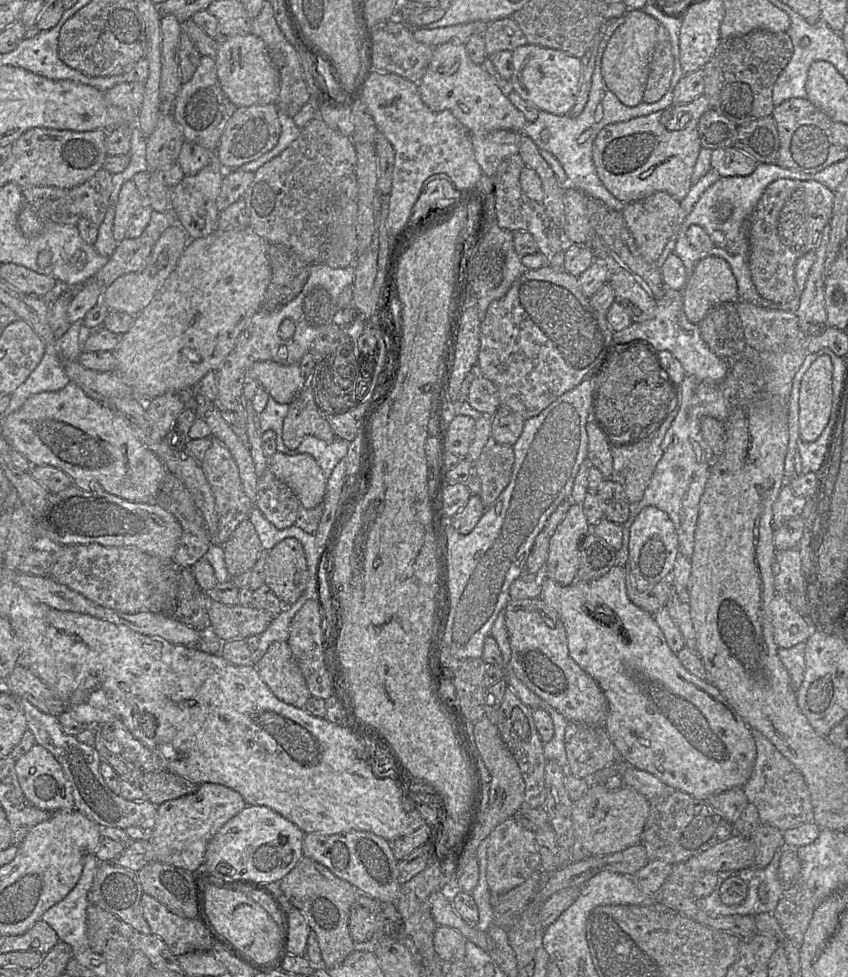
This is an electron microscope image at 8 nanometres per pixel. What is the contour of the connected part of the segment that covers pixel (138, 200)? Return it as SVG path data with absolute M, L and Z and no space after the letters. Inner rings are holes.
M132 179L126 181L121 187L115 208L113 236L118 243L125 238L132 217L145 205L146 200L138 192L134 181Z

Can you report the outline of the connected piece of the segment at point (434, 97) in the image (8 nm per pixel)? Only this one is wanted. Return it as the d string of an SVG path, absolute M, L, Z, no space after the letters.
M448 41L434 48L418 90L430 110L449 110L473 136L484 137L496 130L521 132L528 124L524 114L509 100L506 91L481 65L470 60L462 42Z

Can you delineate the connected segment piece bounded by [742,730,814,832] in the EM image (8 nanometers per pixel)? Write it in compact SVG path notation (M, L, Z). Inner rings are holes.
M751 730L756 760L750 778L742 787L748 802L755 805L760 822L785 832L801 824L813 823L811 796L803 775L762 733Z

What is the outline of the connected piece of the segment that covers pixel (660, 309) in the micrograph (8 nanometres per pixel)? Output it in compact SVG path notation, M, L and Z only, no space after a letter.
M666 289L665 296L657 301L655 316L645 322L632 322L632 324L619 332L613 333L611 351L621 344L641 342L651 345L656 352L667 351L681 364L687 376L694 376L700 381L722 381L728 373L727 364L715 355L703 341L698 325L691 323L685 314L682 291Z

